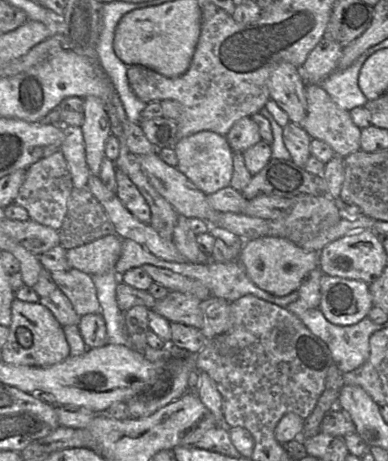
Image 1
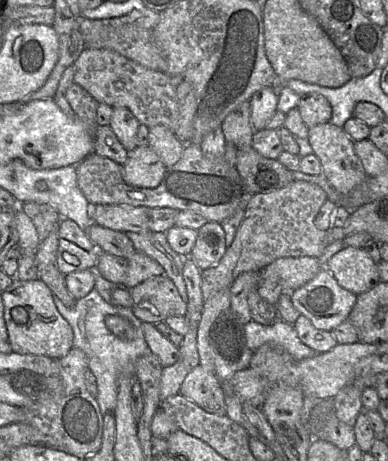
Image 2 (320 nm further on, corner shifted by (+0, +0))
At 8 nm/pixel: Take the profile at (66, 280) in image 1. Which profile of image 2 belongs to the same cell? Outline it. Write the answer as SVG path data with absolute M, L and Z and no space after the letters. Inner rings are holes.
M95 288L91 289L84 297L77 299L71 307L65 306L54 294L53 300L61 316L72 328L73 347L79 348L87 356L89 370L96 379L98 390L96 400L102 414L113 413L117 402L118 377L120 375L128 375L131 378L135 377L135 362L148 349L142 331L142 321L133 314L130 308L106 302ZM112 314L128 318L135 328L133 339L120 338L109 330L105 319L108 315Z

